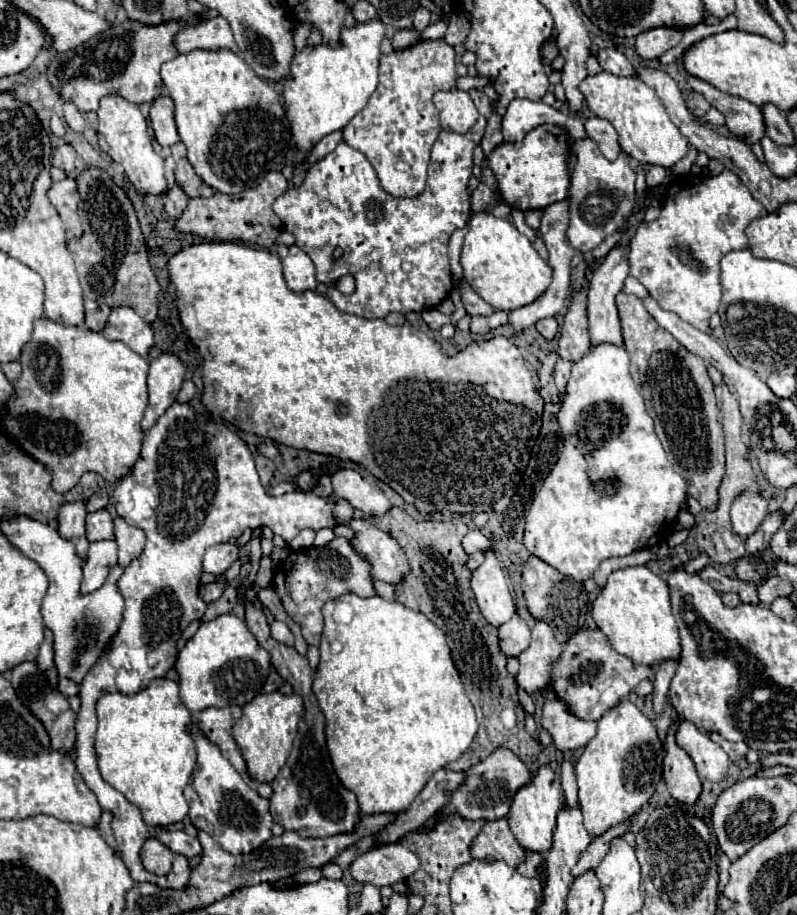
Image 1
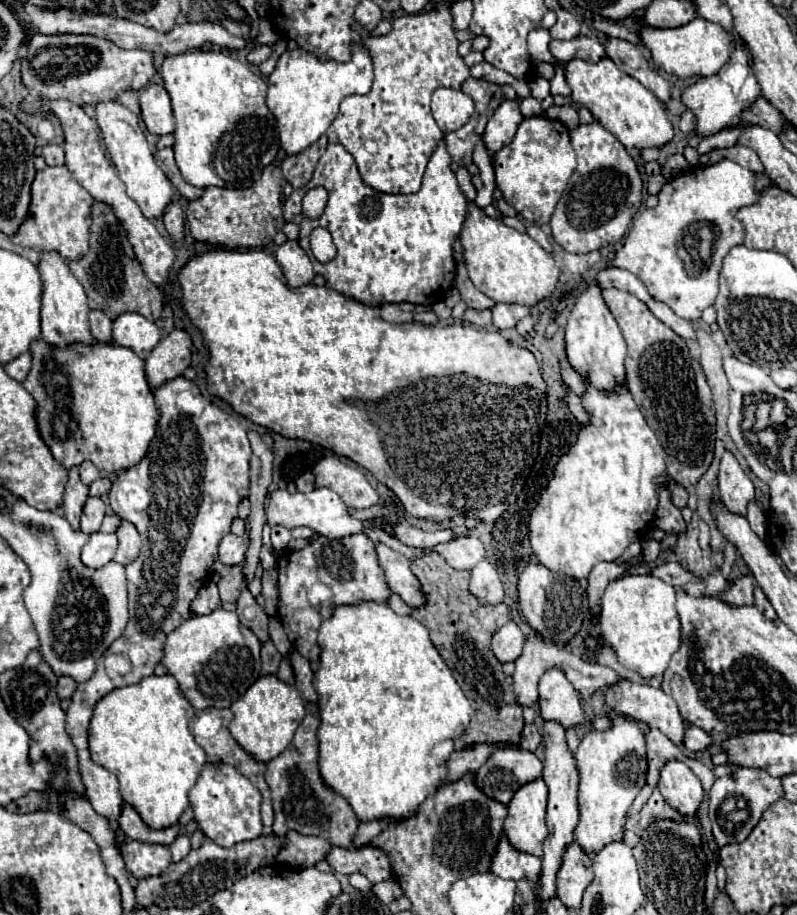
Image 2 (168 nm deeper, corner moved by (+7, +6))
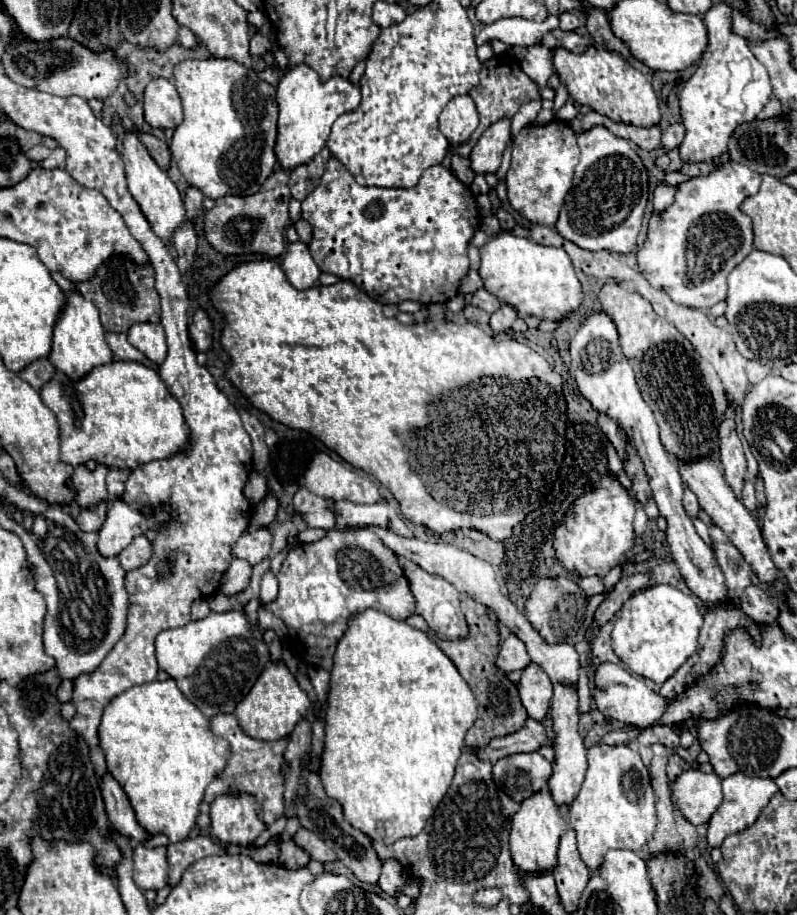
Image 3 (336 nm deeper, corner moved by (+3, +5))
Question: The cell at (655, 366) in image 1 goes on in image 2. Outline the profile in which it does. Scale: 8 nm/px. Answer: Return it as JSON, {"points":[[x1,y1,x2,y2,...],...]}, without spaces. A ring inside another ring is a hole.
{"points":[[603,289,603,299,627,341,627,387,647,425,661,439,667,471,675,483,685,489,693,487,709,469,715,449,713,395,705,381,705,373,699,361,691,357,687,343,661,323,635,295,621,289]]}

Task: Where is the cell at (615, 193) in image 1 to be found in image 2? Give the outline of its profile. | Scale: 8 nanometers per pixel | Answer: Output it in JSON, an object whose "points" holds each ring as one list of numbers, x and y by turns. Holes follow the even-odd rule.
{"points":[[601,123,573,129,571,145,577,153,577,169,553,211,549,227,555,243,565,251,589,253,623,237,641,205,643,181,631,155]]}

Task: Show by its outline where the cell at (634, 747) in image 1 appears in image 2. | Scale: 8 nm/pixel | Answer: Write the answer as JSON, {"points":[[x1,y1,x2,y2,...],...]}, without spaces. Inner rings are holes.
{"points":[[613,715,607,731,591,729,583,735,575,763,579,769,579,825,575,829,575,841,587,853,603,849,611,841,621,841,625,813,633,799,645,785,647,757,645,737,635,719,625,715]]}

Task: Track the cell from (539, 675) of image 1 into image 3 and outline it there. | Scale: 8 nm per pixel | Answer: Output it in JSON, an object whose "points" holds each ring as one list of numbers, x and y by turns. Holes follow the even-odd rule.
{"points":[[529,664,521,674,523,674,521,682,517,684,519,698,527,714,541,722,549,710,549,702,553,696,553,684,547,678,547,674,543,674,541,666,537,664]]}

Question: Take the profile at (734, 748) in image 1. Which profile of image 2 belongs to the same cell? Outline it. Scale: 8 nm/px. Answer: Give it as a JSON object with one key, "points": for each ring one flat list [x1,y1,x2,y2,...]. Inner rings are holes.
{"points":[[689,727,687,733,685,733,685,747,687,747,689,751,693,751,693,753,705,751,705,749,711,747,713,743,715,743,713,735,707,733,707,731,703,731,703,729,699,729,699,727]]}

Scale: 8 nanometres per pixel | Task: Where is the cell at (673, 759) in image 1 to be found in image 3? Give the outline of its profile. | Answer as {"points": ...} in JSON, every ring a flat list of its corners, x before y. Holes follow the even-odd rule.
{"points":[[689,768,687,772,683,772,675,782,673,782,673,802,677,804,679,812,693,824,707,824,709,818,713,816,713,812,719,808,723,800,721,794,721,778,717,774,703,774,701,770,693,770]]}

